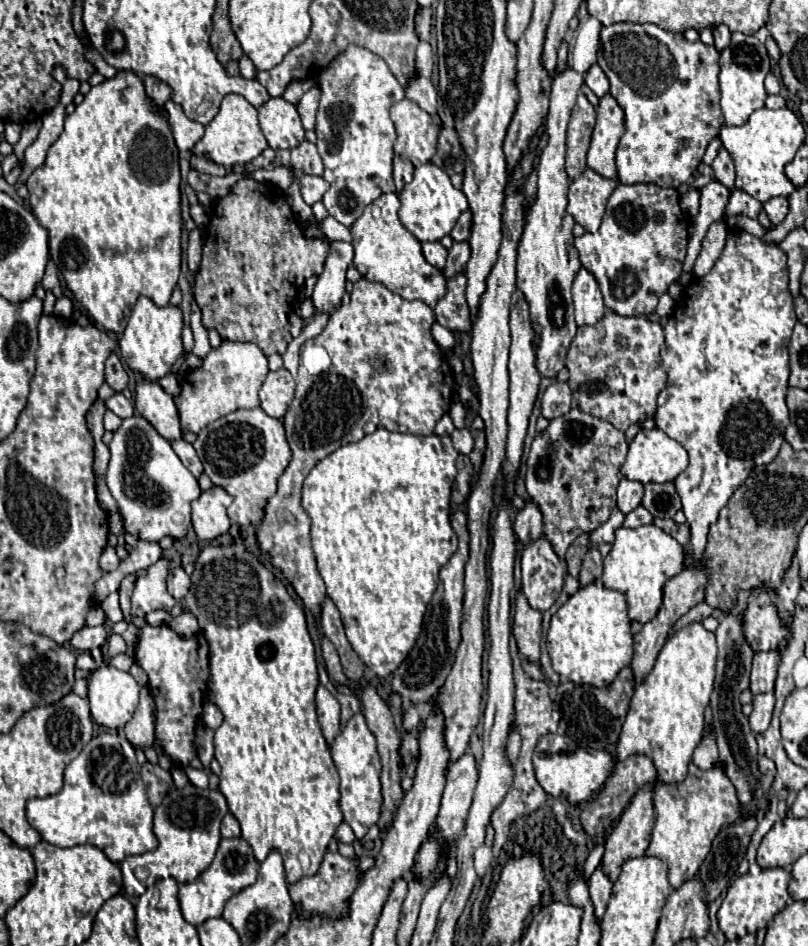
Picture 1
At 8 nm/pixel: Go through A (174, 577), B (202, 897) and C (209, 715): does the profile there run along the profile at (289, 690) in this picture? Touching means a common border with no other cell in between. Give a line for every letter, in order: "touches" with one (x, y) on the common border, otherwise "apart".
A: touches (187, 590)
B: touches (251, 849)
C: touches (219, 709)

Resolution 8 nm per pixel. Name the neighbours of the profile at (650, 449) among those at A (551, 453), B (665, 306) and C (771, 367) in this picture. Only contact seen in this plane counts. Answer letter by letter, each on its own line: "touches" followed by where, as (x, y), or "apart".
A: touches (623, 461)
B: apart
C: touches (680, 444)

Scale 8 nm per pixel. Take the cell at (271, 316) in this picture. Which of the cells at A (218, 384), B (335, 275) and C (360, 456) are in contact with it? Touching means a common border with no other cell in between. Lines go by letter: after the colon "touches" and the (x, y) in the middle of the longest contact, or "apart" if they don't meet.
A: touches (247, 341)
B: touches (327, 254)
C: apart

